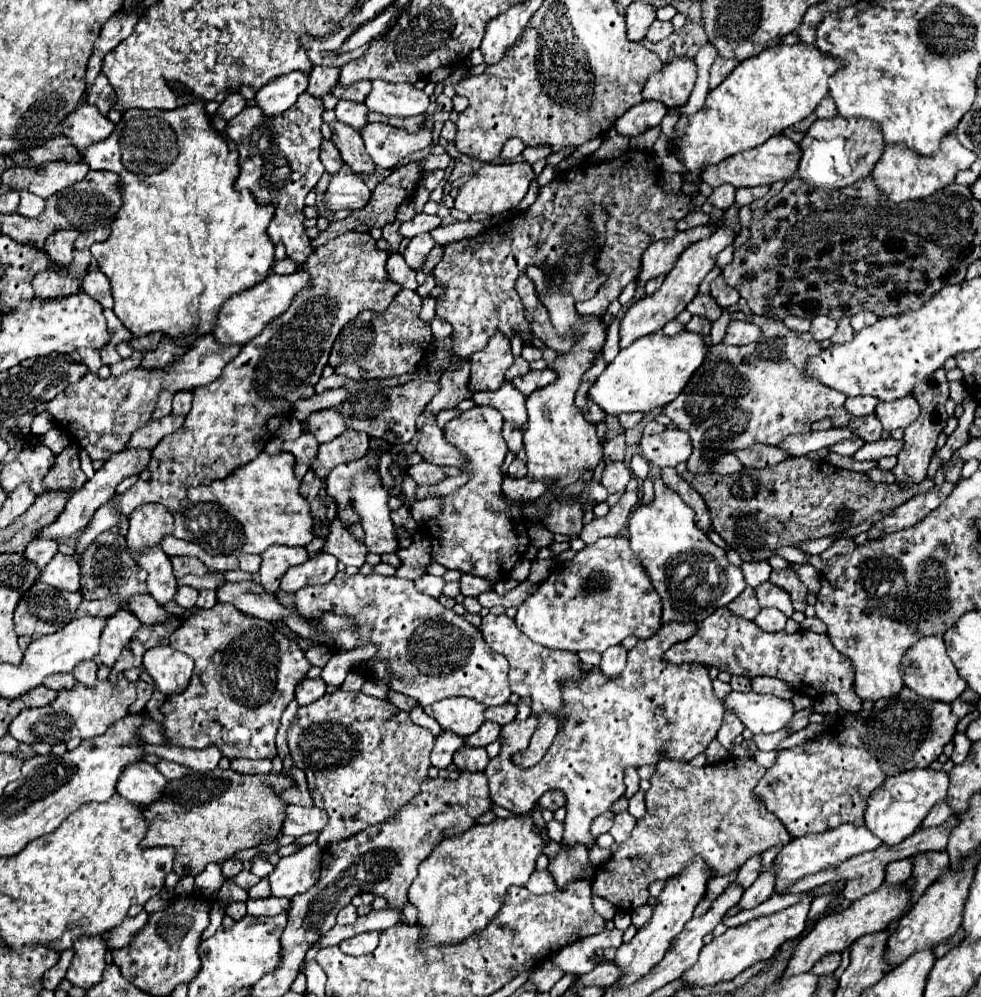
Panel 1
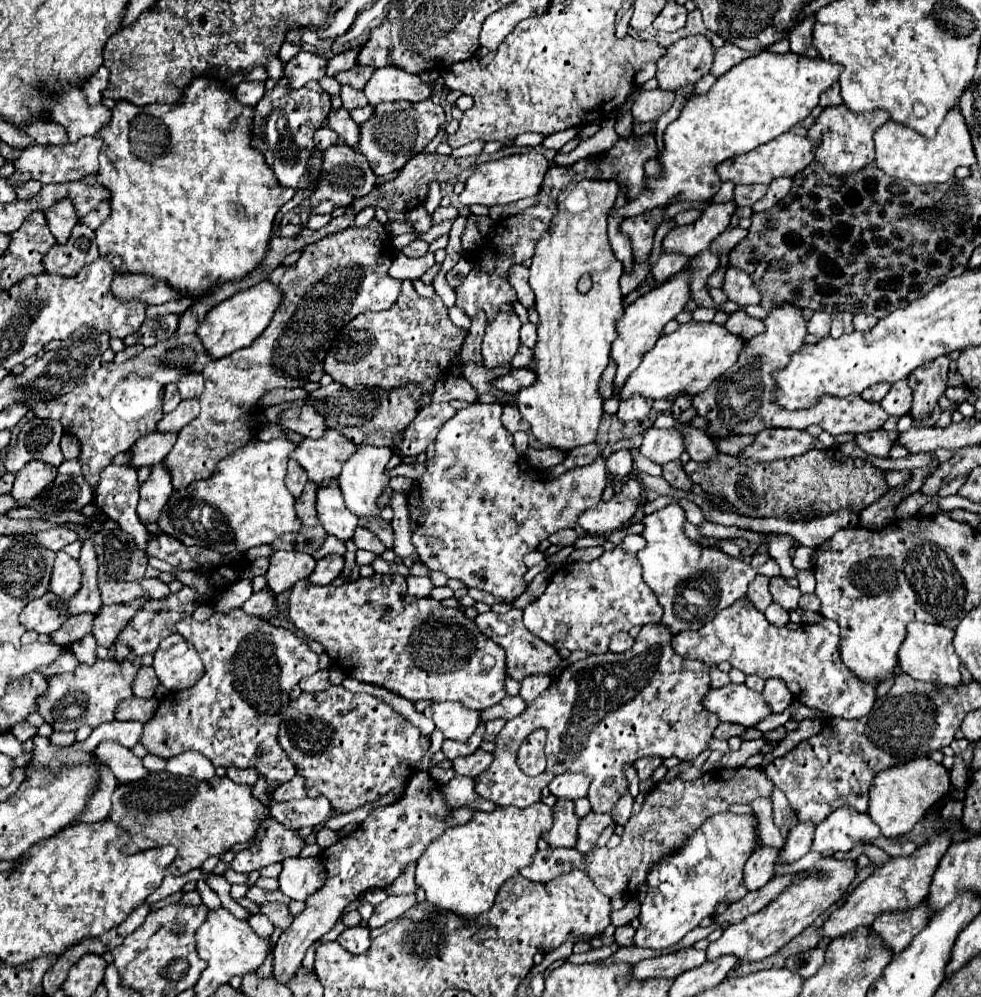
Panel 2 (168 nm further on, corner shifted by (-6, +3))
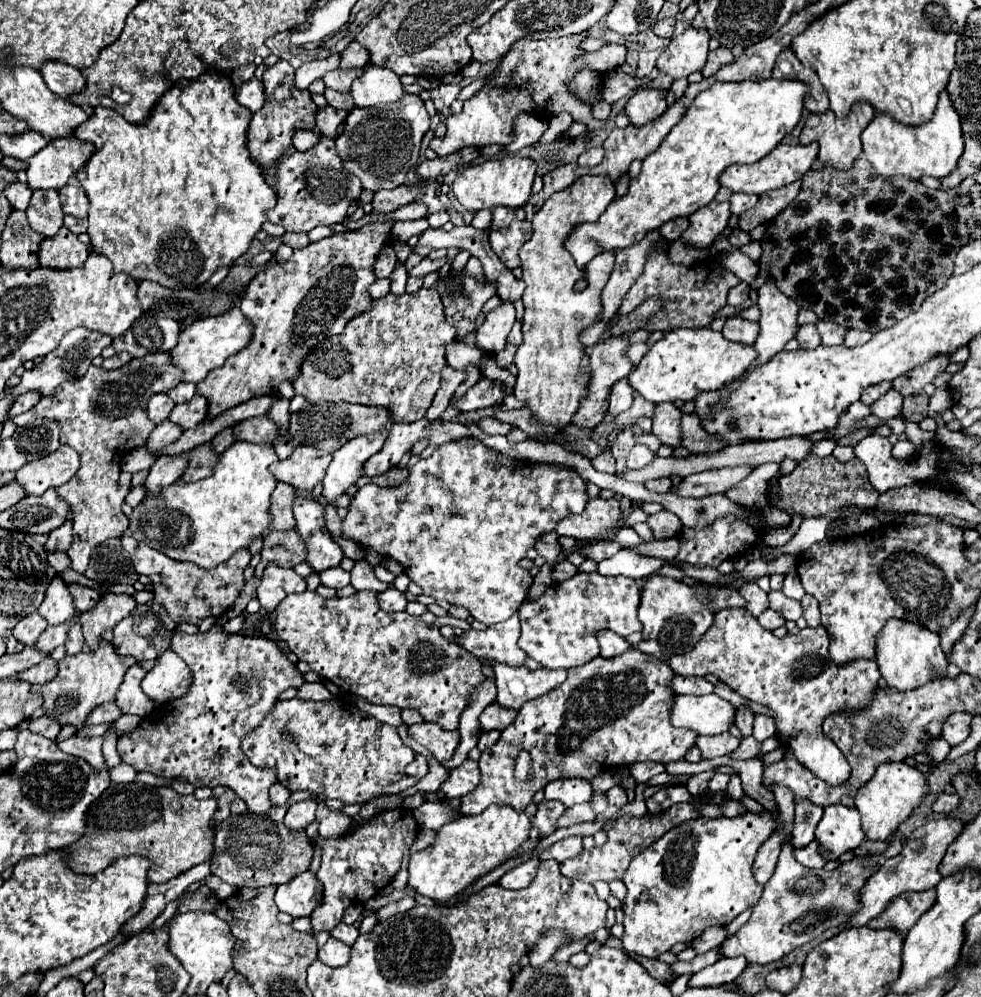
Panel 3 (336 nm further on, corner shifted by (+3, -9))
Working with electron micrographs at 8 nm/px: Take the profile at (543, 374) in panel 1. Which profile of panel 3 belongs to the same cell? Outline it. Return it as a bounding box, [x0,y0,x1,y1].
[456,379,506,411]

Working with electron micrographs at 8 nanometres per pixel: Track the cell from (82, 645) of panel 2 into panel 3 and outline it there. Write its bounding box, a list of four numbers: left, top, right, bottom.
[66,623,84,655]

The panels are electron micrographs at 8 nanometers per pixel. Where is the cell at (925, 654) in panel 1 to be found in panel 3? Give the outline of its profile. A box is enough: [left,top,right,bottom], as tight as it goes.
[876,619,948,691]

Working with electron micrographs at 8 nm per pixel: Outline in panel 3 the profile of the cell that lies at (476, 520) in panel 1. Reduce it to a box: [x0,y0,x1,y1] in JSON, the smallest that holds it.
[344,437,586,625]

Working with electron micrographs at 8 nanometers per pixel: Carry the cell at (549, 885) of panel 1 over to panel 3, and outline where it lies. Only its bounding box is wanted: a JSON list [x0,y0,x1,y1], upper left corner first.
[500,857,540,889]

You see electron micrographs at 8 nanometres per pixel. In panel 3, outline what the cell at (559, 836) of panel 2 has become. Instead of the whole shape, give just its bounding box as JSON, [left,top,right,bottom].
[532,801,566,837]

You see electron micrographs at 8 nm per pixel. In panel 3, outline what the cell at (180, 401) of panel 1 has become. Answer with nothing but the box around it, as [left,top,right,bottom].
[168,383,196,403]

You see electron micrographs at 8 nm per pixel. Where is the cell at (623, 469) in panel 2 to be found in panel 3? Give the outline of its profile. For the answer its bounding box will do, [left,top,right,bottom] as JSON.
[592,451,616,473]

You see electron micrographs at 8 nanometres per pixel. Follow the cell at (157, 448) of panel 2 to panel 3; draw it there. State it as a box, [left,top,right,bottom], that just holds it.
[146,421,182,455]

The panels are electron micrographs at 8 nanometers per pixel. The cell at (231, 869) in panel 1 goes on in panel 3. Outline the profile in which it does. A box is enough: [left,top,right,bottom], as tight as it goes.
[212,815,312,889]

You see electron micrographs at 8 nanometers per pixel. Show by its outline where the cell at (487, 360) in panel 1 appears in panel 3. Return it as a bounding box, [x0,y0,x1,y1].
[476,303,516,355]

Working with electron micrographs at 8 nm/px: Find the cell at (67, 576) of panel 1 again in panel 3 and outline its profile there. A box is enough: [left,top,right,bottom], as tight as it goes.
[38,577,76,625]

